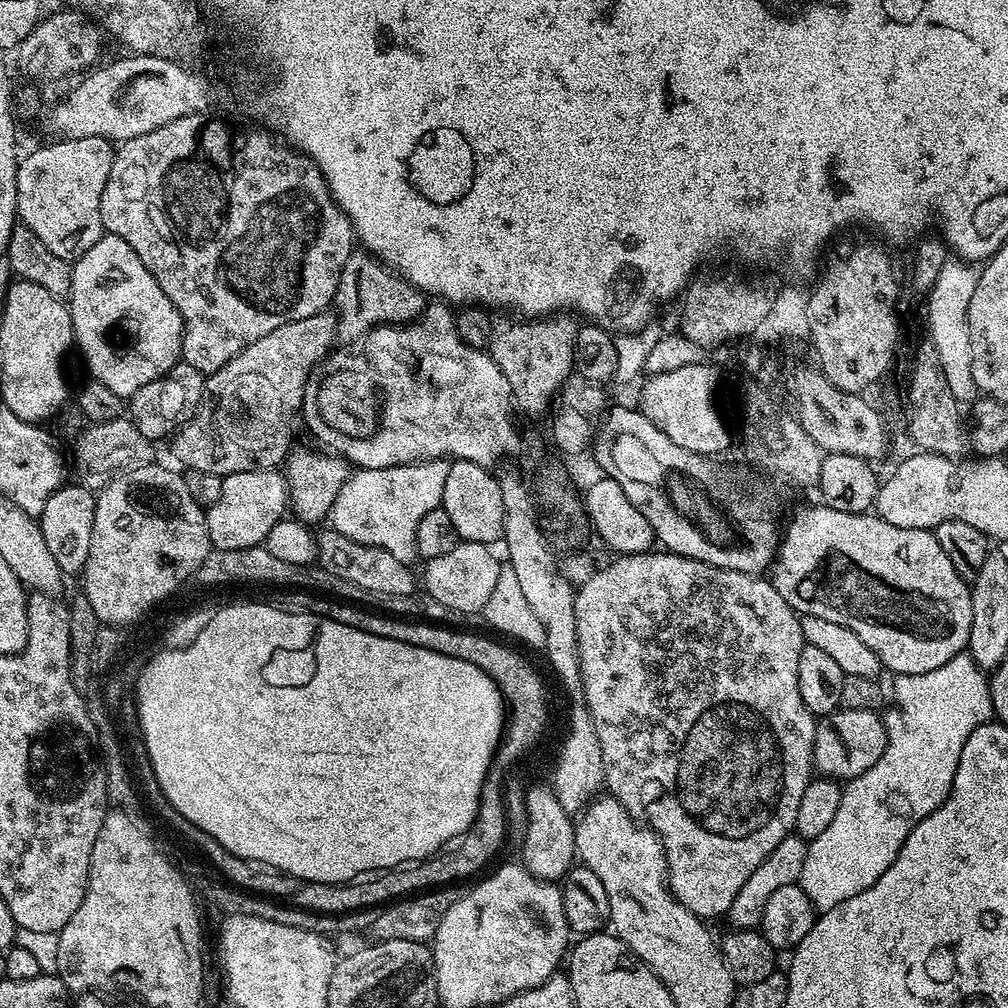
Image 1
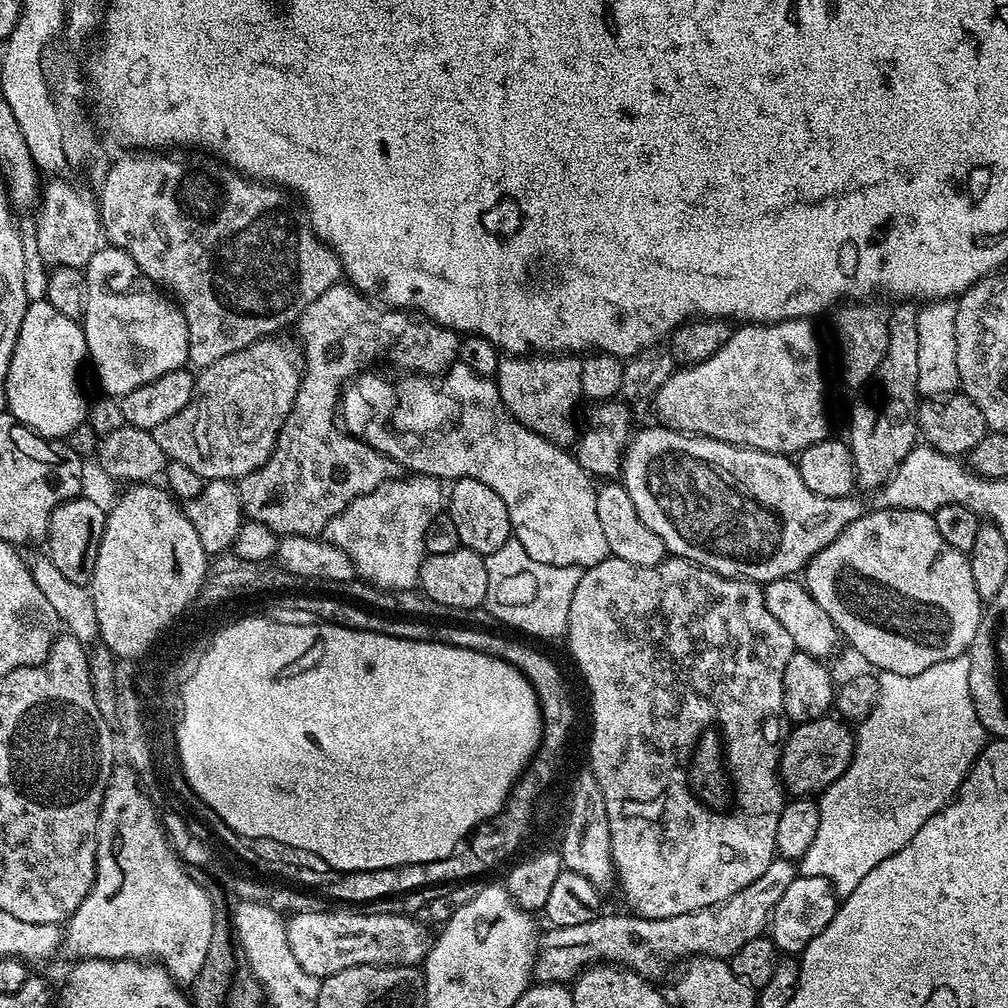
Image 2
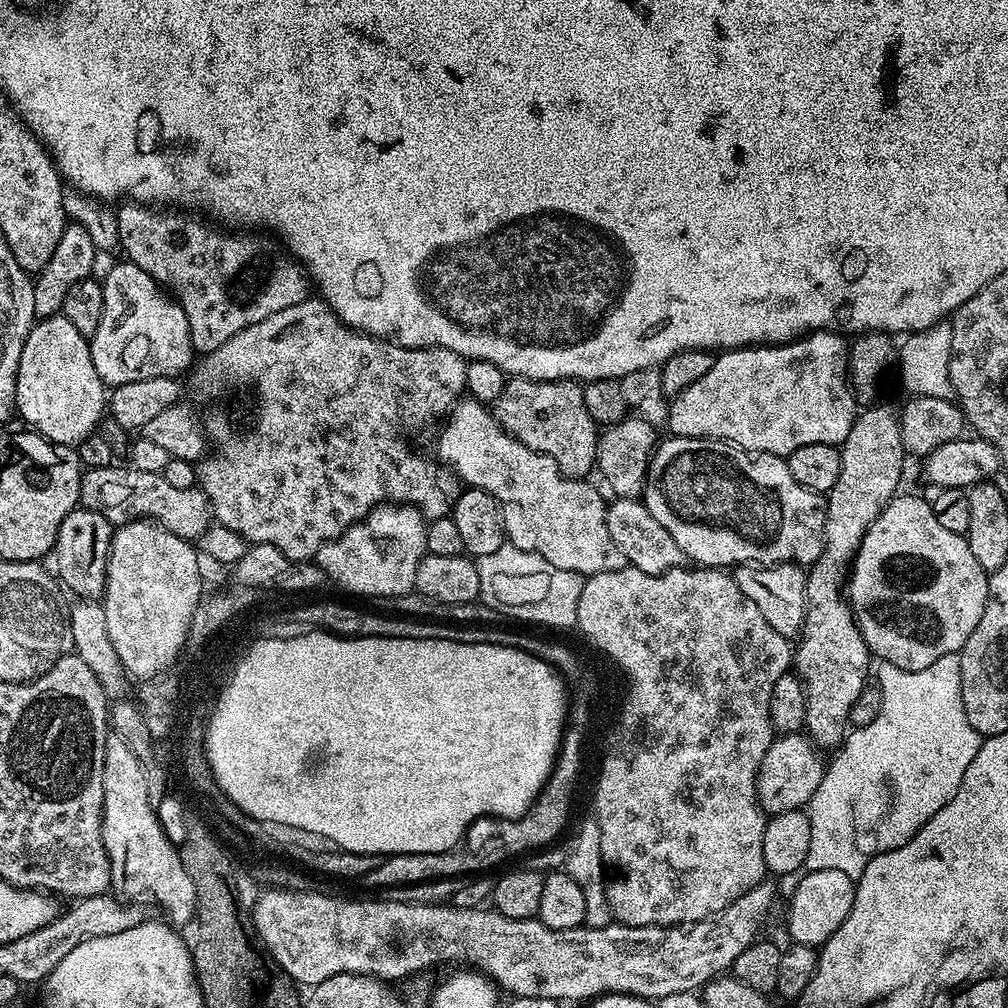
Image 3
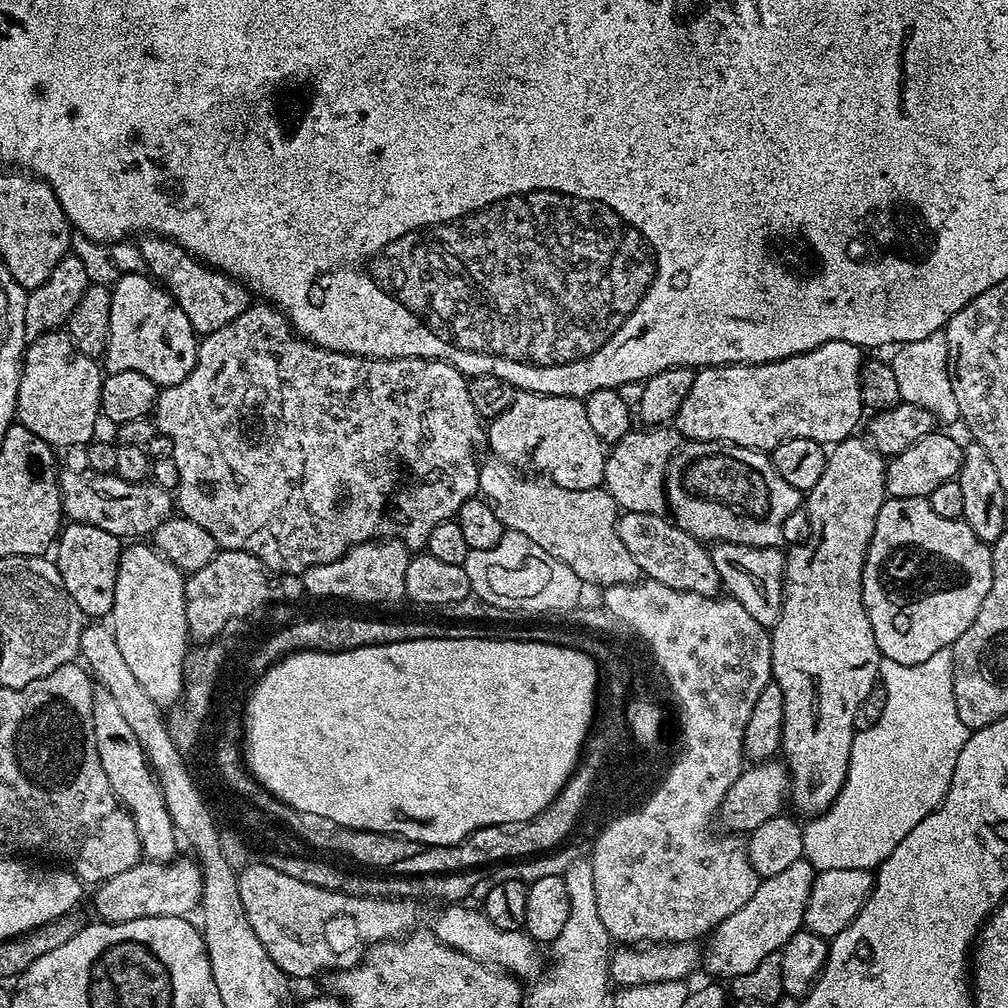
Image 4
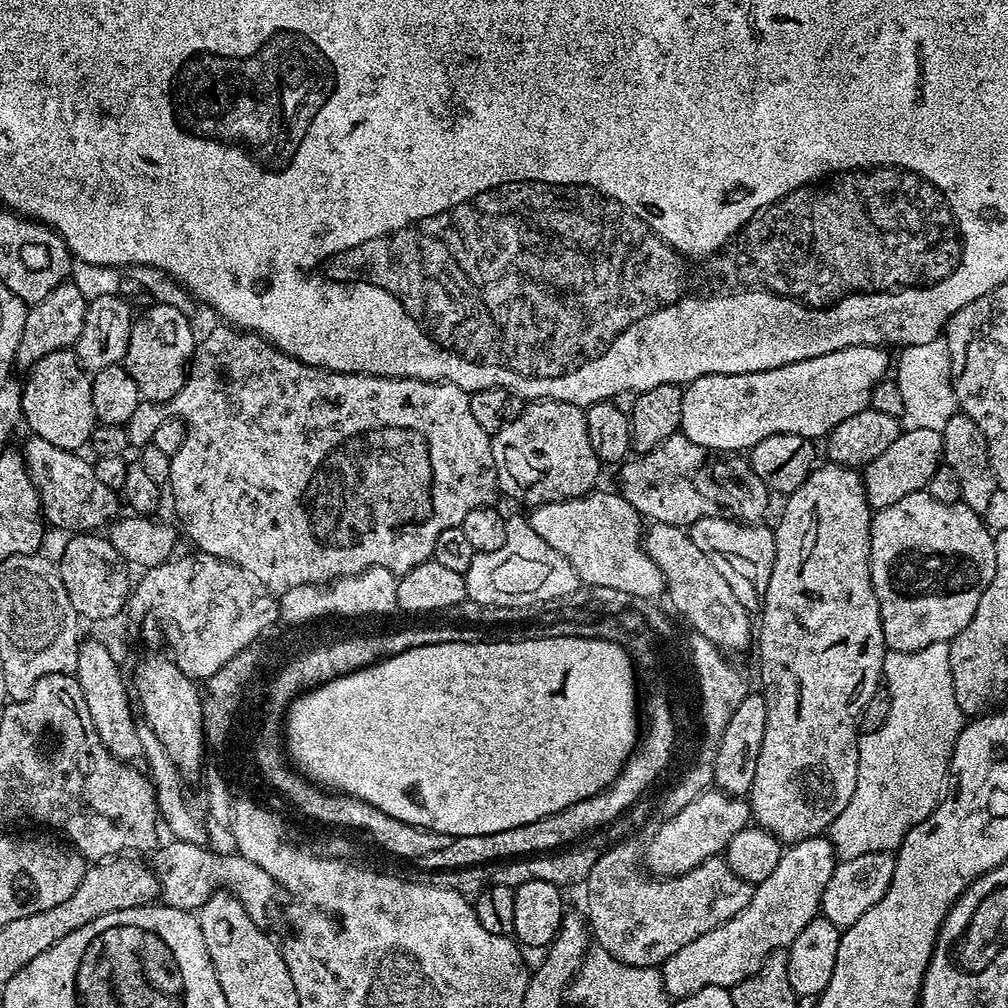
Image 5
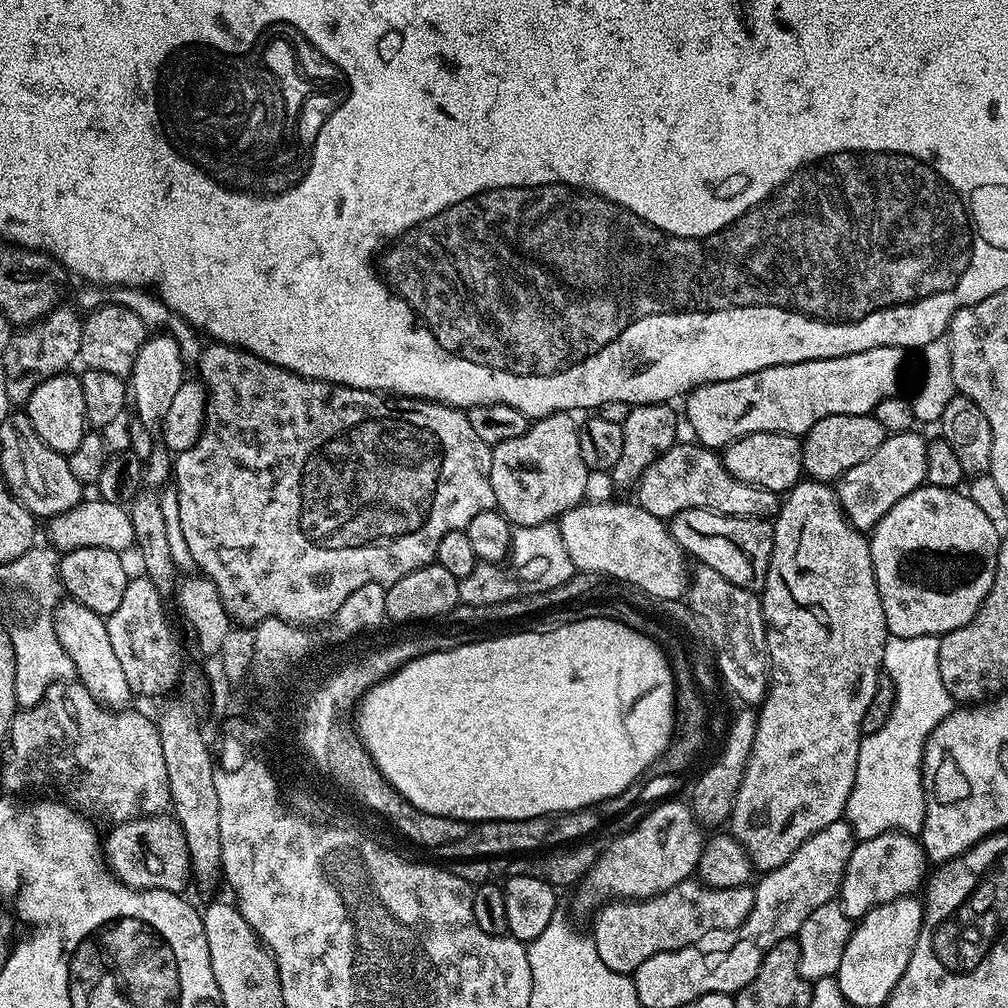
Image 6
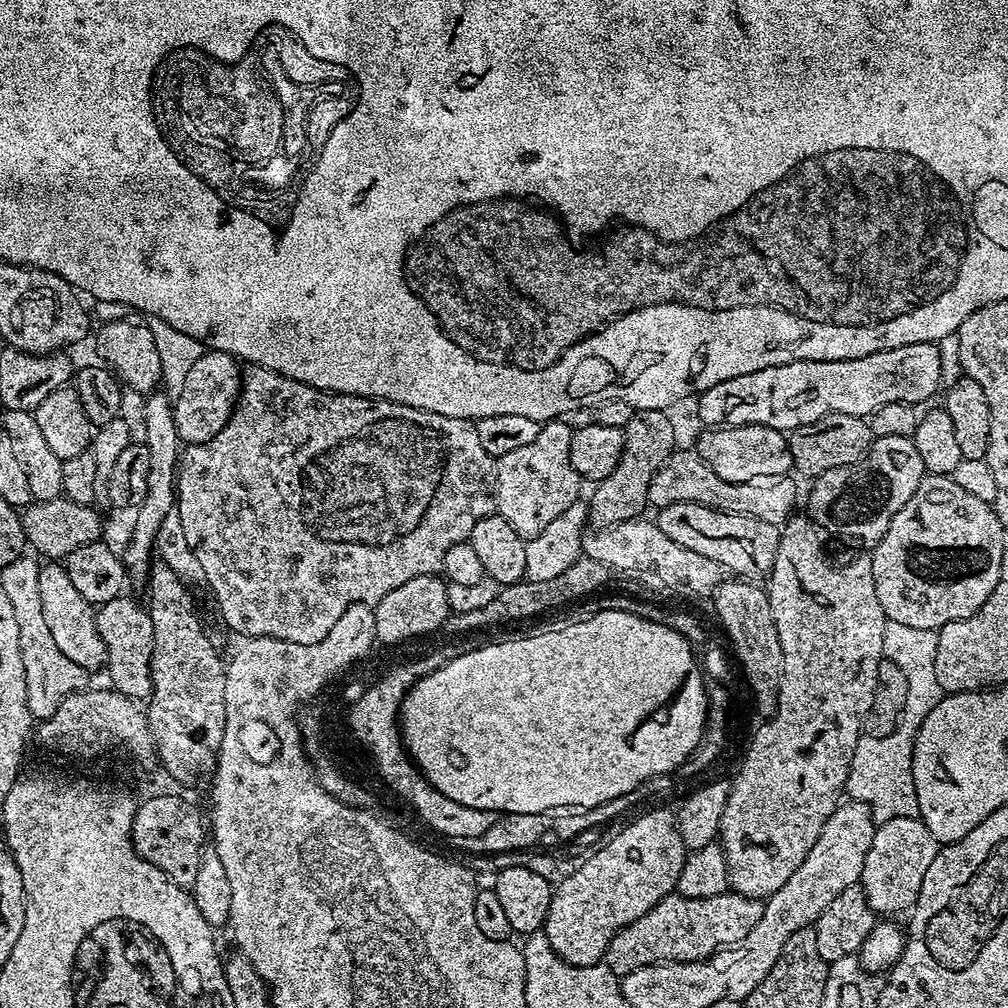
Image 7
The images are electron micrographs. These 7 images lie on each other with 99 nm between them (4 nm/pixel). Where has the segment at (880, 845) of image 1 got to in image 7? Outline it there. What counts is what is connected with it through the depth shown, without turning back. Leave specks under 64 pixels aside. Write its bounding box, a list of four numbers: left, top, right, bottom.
[846,620,942,822]

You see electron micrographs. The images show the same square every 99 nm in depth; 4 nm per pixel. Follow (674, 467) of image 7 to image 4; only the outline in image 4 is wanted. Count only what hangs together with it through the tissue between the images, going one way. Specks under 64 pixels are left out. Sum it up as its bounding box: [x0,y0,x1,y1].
[603,426,682,516]

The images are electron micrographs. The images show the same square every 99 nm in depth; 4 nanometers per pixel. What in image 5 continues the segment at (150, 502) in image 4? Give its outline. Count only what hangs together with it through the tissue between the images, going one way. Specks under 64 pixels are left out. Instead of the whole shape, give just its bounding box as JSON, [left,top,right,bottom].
[22,435,122,534]

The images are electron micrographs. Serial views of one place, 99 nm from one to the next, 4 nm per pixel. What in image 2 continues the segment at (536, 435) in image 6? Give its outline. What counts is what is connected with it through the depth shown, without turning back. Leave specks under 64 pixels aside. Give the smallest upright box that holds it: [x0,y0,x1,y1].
[494,354,584,446]

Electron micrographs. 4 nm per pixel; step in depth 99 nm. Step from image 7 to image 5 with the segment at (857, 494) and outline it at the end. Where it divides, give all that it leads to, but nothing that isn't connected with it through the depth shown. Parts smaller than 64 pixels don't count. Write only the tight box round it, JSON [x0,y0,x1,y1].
[864,427,944,510]

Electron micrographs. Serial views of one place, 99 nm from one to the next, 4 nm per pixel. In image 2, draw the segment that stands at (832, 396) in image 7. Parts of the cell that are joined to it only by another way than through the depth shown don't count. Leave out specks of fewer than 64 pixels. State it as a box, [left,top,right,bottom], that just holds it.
[654,320,829,454]

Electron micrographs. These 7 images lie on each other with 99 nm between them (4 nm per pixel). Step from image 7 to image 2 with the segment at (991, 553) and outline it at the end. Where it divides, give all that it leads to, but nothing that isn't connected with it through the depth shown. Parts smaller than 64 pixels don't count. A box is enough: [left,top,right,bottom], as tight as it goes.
[802,508,982,676]

